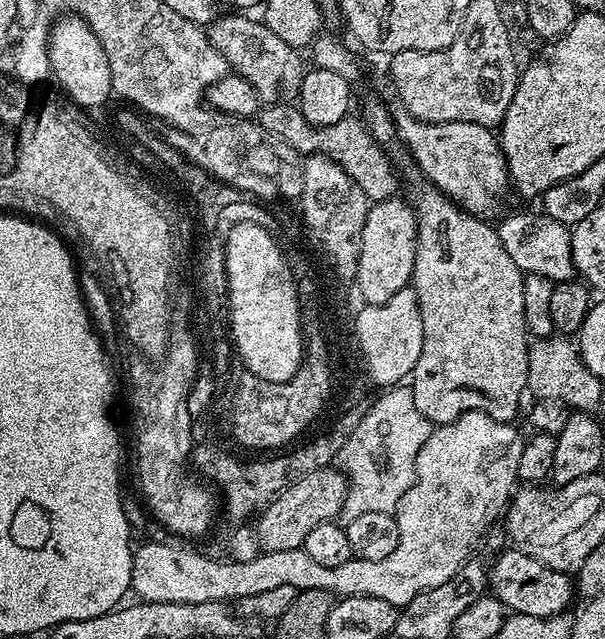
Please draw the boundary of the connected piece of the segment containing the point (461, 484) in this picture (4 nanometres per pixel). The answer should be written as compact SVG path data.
M467 412L454 418L454 422L433 427L422 450L416 455L416 480L410 490L400 496L394 511L398 522L398 546L394 546L394 554L389 554L378 562L353 558L342 566L318 566L318 562L312 561L310 554L306 554L303 548L277 552L261 551L260 556L250 562L238 562L231 558L215 560L212 556L203 556L202 553L195 552L192 548L183 548L180 544L144 544L141 548L139 545L132 554L131 591L137 592L140 595L137 597L149 604L197 604L238 602L247 596L274 590L277 586L294 586L297 592L326 590L333 598L382 598L382 602L390 602L399 610L422 590L430 590L434 586L442 586L442 582L450 582L450 578L454 578L464 561L475 553L472 551L475 550L476 543L483 538L484 531L499 516L501 519L518 484L518 458L522 458L522 446L525 442L525 437L520 436L516 426L506 420L490 418L484 412Z

